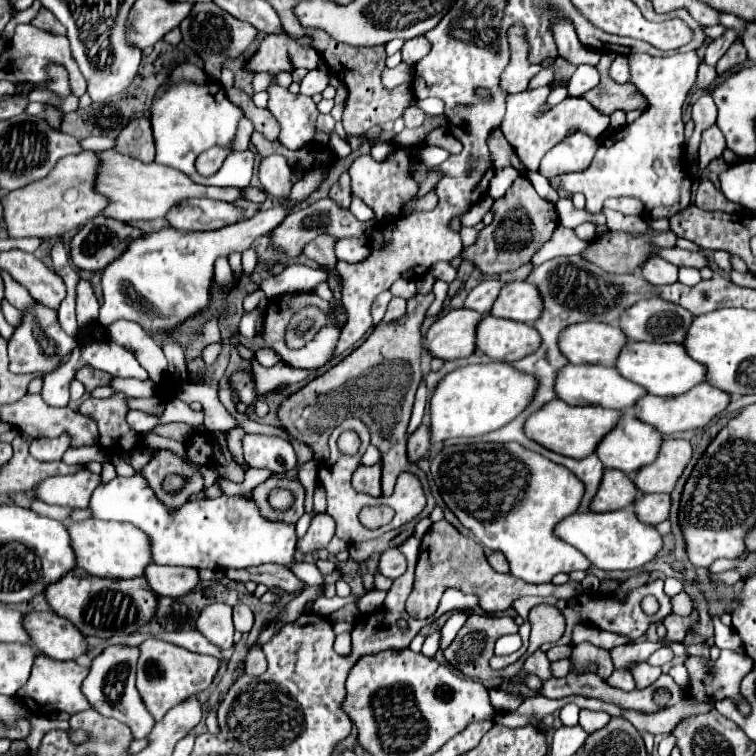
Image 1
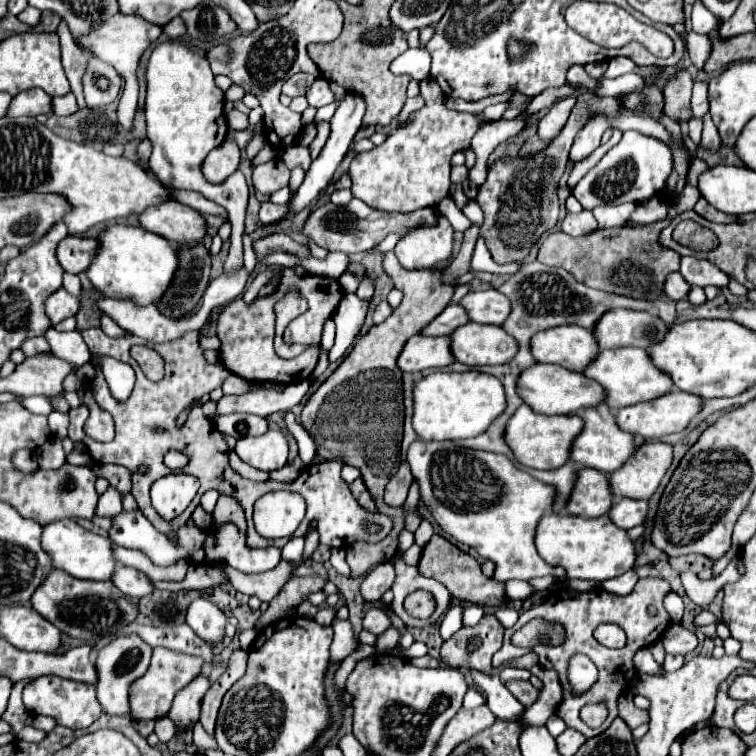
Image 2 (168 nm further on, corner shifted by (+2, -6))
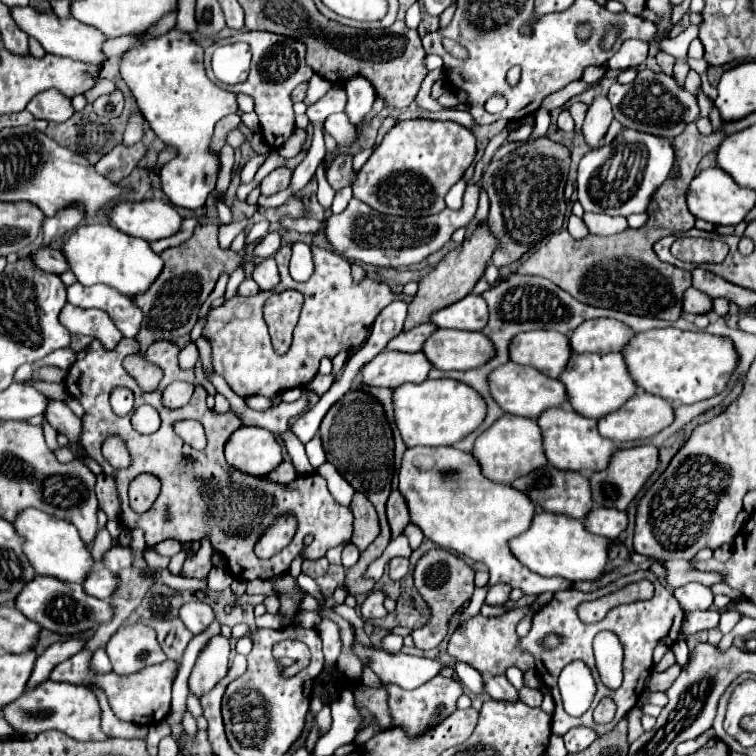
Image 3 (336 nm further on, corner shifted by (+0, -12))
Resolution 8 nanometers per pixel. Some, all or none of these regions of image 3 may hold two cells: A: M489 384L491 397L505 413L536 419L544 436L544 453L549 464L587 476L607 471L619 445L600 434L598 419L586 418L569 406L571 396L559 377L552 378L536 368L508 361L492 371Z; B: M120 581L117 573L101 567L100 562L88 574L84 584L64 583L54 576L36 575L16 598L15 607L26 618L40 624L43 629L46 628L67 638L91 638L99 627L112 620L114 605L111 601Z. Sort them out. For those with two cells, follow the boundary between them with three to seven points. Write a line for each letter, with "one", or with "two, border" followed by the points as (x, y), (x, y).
A: two, border (568, 405), (546, 410), (536, 419)
B: two, border (82, 584), (81, 586), (88, 593), (110, 602)

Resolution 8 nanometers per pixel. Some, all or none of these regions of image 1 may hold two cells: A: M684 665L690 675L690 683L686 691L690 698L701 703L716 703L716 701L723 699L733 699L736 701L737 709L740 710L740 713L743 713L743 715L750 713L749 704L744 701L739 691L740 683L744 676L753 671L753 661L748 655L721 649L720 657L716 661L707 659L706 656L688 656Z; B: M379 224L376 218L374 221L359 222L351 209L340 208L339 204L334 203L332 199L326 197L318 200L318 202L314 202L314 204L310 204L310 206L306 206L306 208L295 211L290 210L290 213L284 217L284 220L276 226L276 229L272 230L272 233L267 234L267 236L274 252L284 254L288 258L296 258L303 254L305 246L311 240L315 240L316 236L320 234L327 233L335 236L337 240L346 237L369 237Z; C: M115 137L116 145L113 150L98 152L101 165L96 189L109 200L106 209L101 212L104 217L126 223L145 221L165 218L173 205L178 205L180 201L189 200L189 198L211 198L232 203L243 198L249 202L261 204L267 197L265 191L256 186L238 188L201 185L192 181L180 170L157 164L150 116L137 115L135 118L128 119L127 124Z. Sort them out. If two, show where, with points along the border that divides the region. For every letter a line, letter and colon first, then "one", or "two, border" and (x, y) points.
A: one
B: one
C: two, border (112, 150), (129, 155), (145, 163), (155, 161)

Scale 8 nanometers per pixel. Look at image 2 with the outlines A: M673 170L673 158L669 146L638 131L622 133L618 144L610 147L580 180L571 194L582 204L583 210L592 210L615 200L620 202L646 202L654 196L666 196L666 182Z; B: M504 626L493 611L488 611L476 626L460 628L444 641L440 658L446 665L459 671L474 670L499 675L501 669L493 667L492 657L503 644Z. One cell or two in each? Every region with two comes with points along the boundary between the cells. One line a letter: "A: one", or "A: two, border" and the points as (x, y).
A: one
B: one

